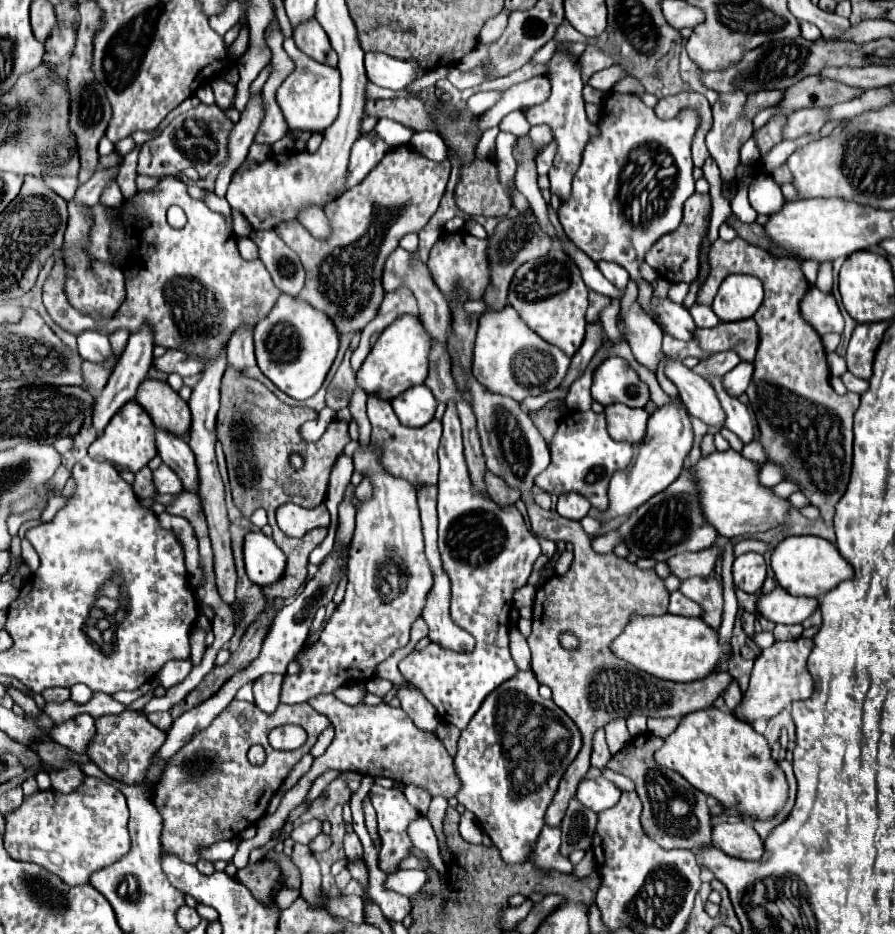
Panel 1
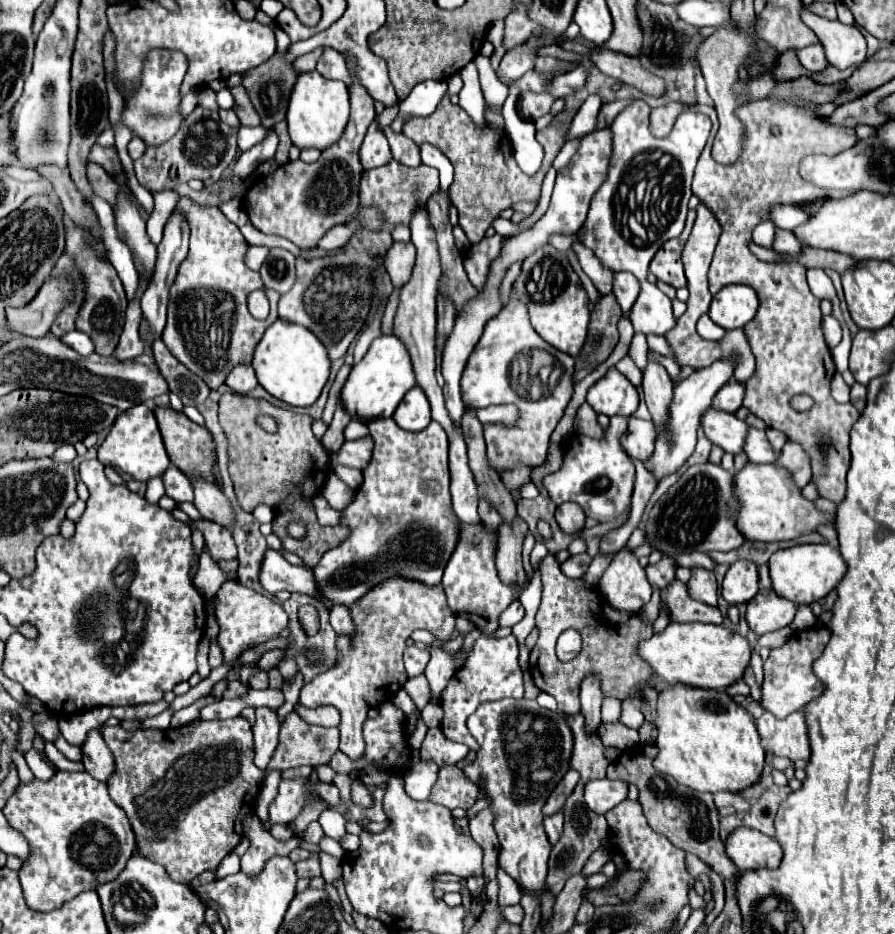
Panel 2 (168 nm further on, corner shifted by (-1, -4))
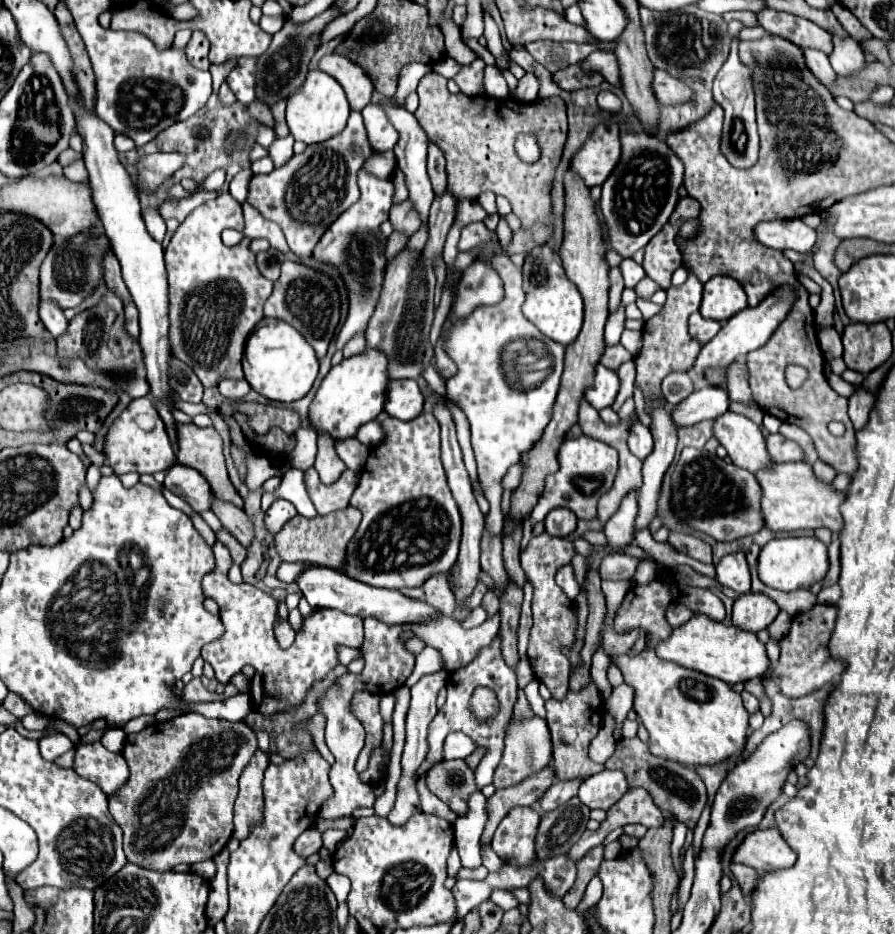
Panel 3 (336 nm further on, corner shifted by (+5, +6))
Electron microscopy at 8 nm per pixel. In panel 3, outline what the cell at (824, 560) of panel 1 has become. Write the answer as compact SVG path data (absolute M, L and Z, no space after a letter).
M781 538L781 540L771 540L761 548L759 554L759 580L765 586L771 586L775 590L791 592L799 588L811 588L815 582L821 582L829 570L829 560L827 560L827 546L821 544L817 538Z

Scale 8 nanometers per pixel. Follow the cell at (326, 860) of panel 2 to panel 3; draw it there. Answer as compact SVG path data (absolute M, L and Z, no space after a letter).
M333 872L327 878L327 884L329 884L329 888L333 890L333 894L337 896L339 902L345 902L347 900L347 894L349 894L349 878L347 876L341 876L341 874Z

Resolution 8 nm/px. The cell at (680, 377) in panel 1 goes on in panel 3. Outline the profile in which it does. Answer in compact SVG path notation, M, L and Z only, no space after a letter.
M725 412L715 420L713 430L735 466L749 470L751 474L773 466L761 428L747 416Z

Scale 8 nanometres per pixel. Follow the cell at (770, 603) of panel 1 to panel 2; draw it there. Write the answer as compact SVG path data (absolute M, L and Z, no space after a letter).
M761 588L755 598L747 604L747 624L757 634L767 634L785 628L793 622L797 614L797 604L777 596L773 590Z

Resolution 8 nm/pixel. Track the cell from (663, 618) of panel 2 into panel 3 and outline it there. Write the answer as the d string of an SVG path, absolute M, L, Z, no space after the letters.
M621 684L617 688L613 688L609 700L605 702L607 712L613 716L615 720L615 728L613 728L613 738L621 738L621 724L627 716L627 712L633 708L633 688L627 684Z

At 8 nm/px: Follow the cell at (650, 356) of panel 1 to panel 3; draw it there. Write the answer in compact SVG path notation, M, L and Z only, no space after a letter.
M653 404L653 424L651 434L655 440L653 452L643 460L643 486L639 490L639 512L635 520L635 532L649 528L651 520L657 516L657 500L661 492L661 482L667 468L673 462L675 446L677 446L677 428L673 428L673 420L669 420L669 408L661 408L661 404Z

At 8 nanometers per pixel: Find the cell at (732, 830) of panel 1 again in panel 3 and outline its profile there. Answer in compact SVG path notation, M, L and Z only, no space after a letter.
M769 828L747 834L743 844L737 848L733 862L751 866L759 874L763 874L781 868L791 868L797 862L797 854L789 848L777 828Z

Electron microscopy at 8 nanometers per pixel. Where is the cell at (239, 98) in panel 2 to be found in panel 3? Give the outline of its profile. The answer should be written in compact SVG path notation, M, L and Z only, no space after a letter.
M251 102L249 104L249 112L251 112L251 116L253 118L257 118L261 124L265 124L265 126L275 126L275 120L273 120L273 114L271 114L271 108L267 106L267 104L263 104L263 102Z

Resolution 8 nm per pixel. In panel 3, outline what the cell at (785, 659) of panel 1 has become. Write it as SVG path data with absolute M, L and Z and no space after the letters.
M815 604L811 610L793 618L789 634L781 640L781 658L771 676L771 680L781 688L785 696L805 696L805 692L813 692L813 688L831 684L843 674L845 662L833 658L829 652L829 640L835 628L835 620L837 606L829 604Z

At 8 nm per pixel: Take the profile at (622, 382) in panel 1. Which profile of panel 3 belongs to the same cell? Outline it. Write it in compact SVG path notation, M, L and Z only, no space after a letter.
M599 364L597 372L595 372L595 380L585 392L585 400L595 410L601 410L601 408L607 408L607 406L611 406L615 402L617 392L619 392L619 378L617 378L617 374L613 370L609 370L609 368Z

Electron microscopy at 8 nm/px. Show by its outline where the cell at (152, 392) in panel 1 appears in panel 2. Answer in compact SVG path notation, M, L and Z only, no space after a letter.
M171 406L155 408L153 412L159 422L159 430L161 430L167 454L171 458L171 464L175 464L183 474L187 474L187 470L203 470L203 474L207 474L207 478L211 478L211 482L215 482L215 478L213 478L213 466L215 466L213 438L207 432L207 428L191 422L185 414L175 412Z

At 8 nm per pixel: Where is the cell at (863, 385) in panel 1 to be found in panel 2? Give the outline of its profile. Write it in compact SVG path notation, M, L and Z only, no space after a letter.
M853 384L851 386L851 404L861 412L865 406L865 396L867 396L867 388L863 384Z

